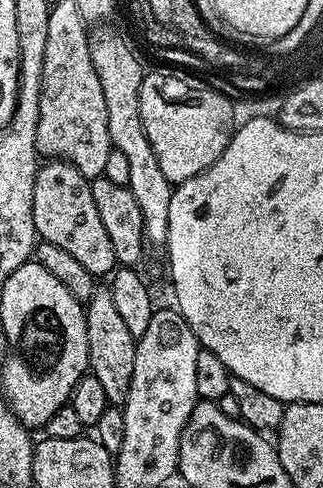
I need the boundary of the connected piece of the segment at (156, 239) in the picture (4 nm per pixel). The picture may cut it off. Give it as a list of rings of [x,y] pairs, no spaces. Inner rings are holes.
[[[101,30],[97,34],[96,31],[89,39],[89,47],[91,64],[95,64],[99,84],[103,84],[103,100],[107,100],[107,132],[111,132],[113,149],[123,152],[128,161],[128,188],[143,216],[146,243],[150,247],[164,247],[169,227],[167,216],[171,213],[171,196],[175,186],[167,180],[167,176],[163,176],[163,168],[159,168],[159,159],[151,148],[151,140],[147,140],[147,132],[143,132],[143,120],[139,116],[139,88],[146,71],[141,70],[136,52],[121,34],[112,34],[109,30]]]

